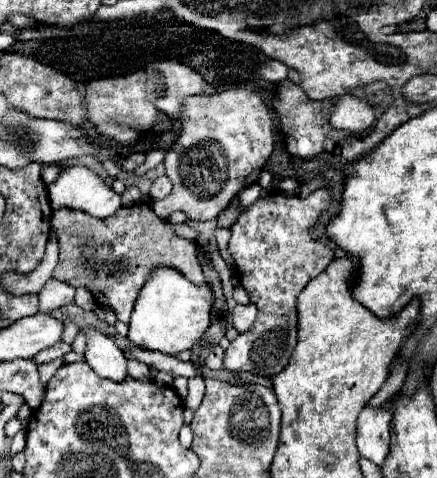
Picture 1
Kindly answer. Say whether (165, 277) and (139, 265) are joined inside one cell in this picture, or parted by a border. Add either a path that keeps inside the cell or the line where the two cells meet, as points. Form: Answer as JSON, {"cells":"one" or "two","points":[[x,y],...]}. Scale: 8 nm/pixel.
{"cells":"two","points":[[142,288],[142,285],[147,280],[149,271],[159,267],[159,265],[176,268],[178,272],[185,276]]}

